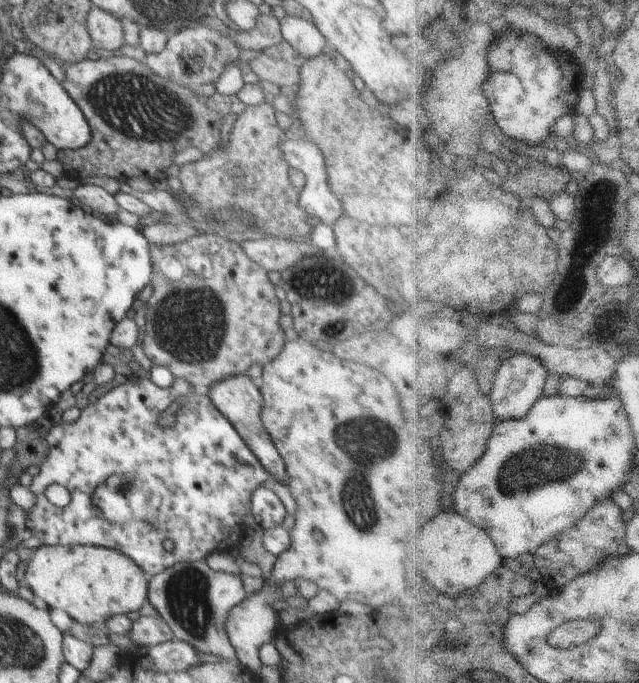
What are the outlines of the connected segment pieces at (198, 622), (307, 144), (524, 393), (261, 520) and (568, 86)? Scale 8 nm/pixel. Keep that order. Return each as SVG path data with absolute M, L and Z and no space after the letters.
M203 559L175 563L149 578L148 582L148 600L176 638L190 644L196 651L213 654L226 662L236 658L225 625L229 613L246 598L246 590L239 576L214 571Z
M306 138L288 140L283 148L290 165L302 170L306 176L306 186L302 190L302 198L299 198L300 208L317 221L324 220L332 224L340 214L340 204L336 198L330 196L330 188L326 188L328 174L322 152Z
M514 353L503 364L494 377L495 386L491 393L497 421L502 423L513 419L526 418L544 397L548 378L552 373L543 361L528 354Z
M268 485L254 490L249 512L252 513L256 526L264 529L274 529L280 526L287 513L280 498Z
M508 30L497 36L491 49L492 79L485 85L492 119L506 134L524 142L544 142L564 116L577 110L582 98L584 73L590 68L578 64L577 56L563 49L549 48L534 34Z

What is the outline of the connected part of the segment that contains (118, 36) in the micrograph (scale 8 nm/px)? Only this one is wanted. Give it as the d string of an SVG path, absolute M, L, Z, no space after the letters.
M96 6L89 11L87 32L93 46L98 49L116 52L126 44L119 18Z

